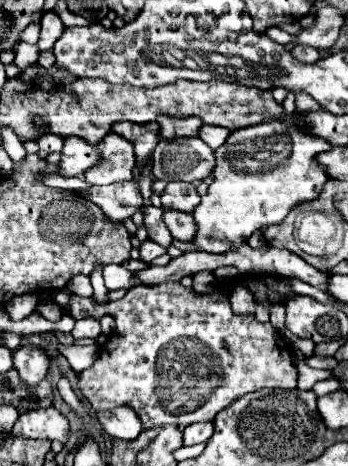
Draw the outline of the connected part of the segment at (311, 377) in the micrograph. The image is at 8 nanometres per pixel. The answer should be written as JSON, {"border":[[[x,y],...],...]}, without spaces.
{"border":[[[294,351],[294,365],[298,369],[298,385],[296,389],[302,389],[302,391],[308,391],[312,389],[318,381],[324,381],[328,377],[332,377],[332,370],[319,370],[312,369],[308,363],[306,363],[306,357],[300,353],[300,351]]]}

